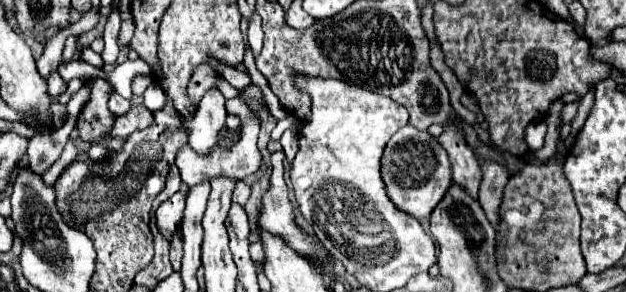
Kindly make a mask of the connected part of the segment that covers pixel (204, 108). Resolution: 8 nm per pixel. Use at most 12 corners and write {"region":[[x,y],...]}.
{"region":[[207,91],[191,129],[189,145],[205,153],[225,125],[225,97]]}

